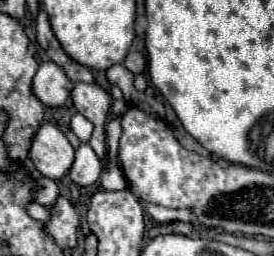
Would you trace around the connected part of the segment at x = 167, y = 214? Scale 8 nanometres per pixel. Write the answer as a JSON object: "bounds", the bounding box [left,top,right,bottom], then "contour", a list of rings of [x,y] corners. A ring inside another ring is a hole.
{"bounds":[142,205,206,229],"contour":[[[142,205],[144,207],[144,211],[146,213],[150,213],[158,223],[170,223],[170,221],[192,221],[196,227],[199,229],[206,229],[206,227],[200,223],[196,223],[194,221],[194,217],[190,217],[190,213],[186,213],[186,211],[174,211],[174,209],[158,209],[158,207],[154,207],[154,205]]]}

